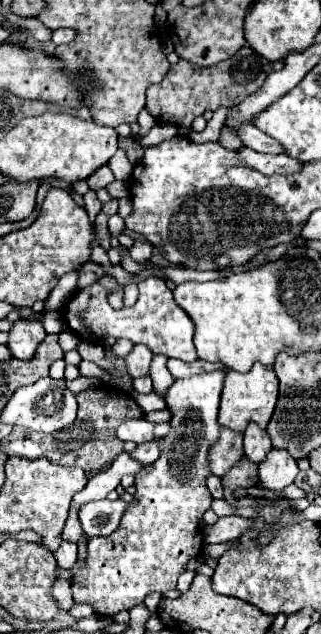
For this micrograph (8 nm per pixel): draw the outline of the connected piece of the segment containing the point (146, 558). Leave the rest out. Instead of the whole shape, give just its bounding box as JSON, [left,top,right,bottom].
[70,371,226,617]

